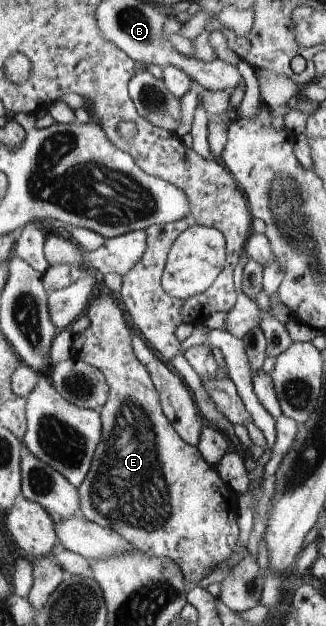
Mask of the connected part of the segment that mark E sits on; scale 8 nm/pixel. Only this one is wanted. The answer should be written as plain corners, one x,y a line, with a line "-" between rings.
96,293
87,312
92,322
87,331
75,335
72,358
98,367
105,374
111,391
108,402
100,409
104,435
93,458
92,469
79,487
81,514
101,527
120,533
141,553
174,559
184,572
187,584
196,585
234,553
241,531
238,524
241,495
225,483
217,467
207,463
199,449
185,441
167,419
152,375
134,351
133,333
127,325
125,311
117,301
107,293

